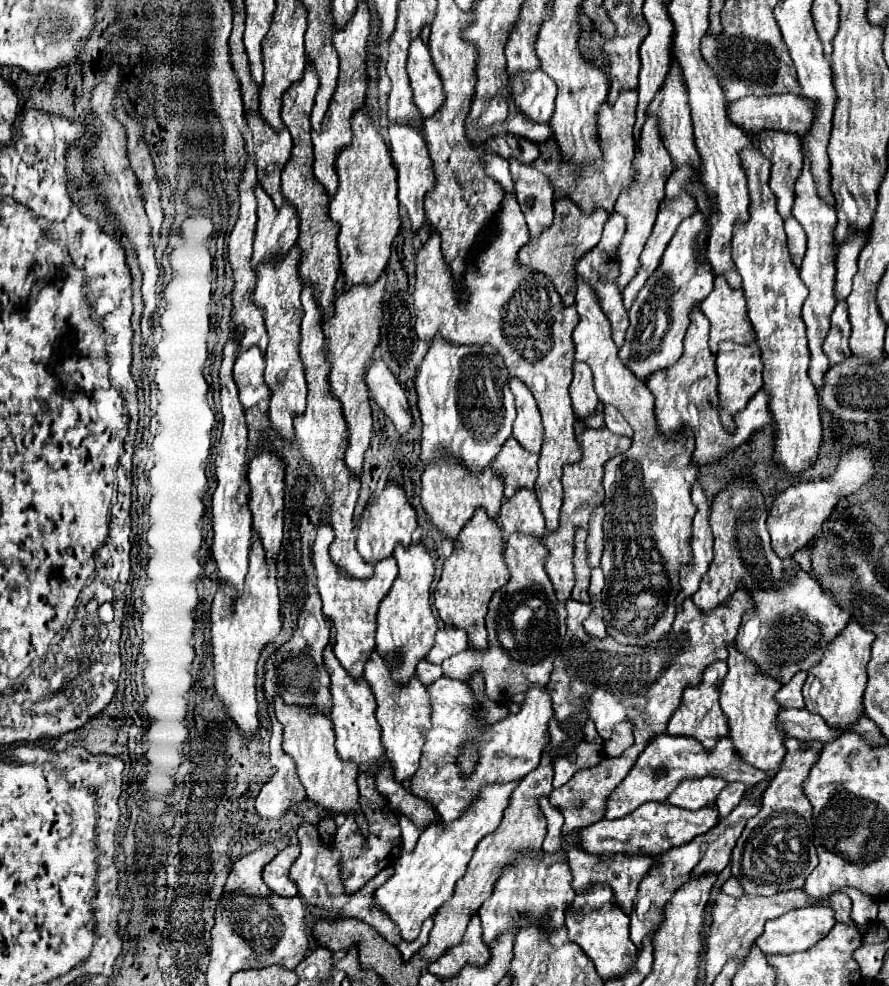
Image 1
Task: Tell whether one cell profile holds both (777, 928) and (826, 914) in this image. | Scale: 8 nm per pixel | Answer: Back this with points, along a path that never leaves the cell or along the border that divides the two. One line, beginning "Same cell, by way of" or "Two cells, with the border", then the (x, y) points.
Same cell, by way of (809, 921), (819, 914)

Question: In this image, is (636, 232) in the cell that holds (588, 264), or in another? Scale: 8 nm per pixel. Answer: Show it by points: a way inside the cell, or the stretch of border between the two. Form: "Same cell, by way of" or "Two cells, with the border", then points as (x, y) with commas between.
Two cells, with the border (616, 212), (623, 214), (623, 217), (626, 219), (626, 231), (619, 245), (618, 252), (618, 286), (622, 290)

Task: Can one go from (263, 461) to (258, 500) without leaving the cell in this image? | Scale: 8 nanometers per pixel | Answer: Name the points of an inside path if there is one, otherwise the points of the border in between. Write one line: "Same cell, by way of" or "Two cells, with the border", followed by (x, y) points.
Same cell, by way of (258, 499)

